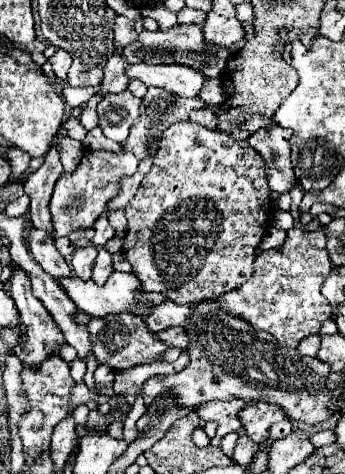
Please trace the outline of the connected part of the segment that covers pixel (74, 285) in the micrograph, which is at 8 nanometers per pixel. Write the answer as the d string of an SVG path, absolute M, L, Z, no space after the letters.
M112 272L110 280L106 280L104 286L98 286L94 280L80 280L78 276L68 276L68 278L58 278L58 284L60 288L74 300L74 304L90 314L92 318L102 318L102 316L108 316L108 314L120 314L120 312L142 312L142 314L148 314L152 310L152 306L144 306L140 302L134 300L136 294L142 294L140 292L140 282L136 280L134 274L124 274L124 272Z

